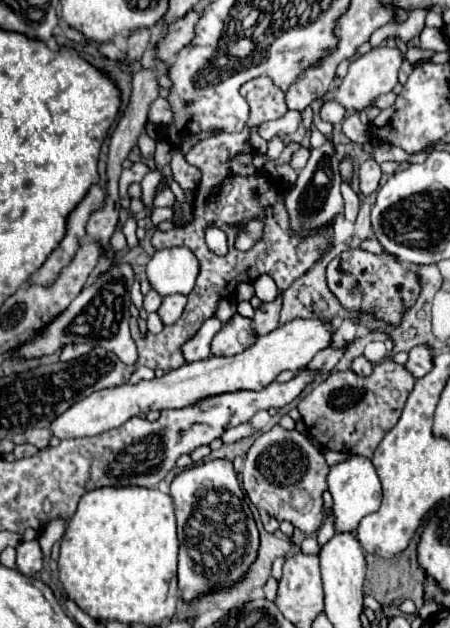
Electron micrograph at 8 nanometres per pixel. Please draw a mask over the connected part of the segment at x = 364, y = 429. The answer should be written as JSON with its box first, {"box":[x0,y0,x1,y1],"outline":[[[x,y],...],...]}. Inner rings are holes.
{"box":[297,359,415,457],"outline":[[[385,359],[375,365],[369,377],[361,377],[349,371],[333,371],[323,383],[319,383],[307,397],[297,405],[311,437],[335,451],[373,457],[375,447],[385,437],[385,433],[399,421],[405,401],[415,385],[415,377],[407,371],[405,365]],[[343,445],[343,447],[335,447]]]}

